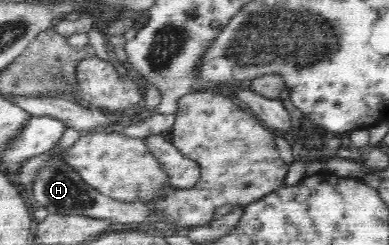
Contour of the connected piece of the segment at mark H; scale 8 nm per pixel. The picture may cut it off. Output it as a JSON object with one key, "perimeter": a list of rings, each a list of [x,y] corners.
{"perimeter":[[[72,127],[66,128],[66,132],[62,134],[60,142],[56,142],[50,150],[48,150],[48,164],[44,164],[36,176],[36,180],[32,182],[29,193],[33,195],[34,205],[36,207],[44,207],[49,214],[60,214],[64,216],[87,216],[88,218],[98,218],[107,220],[116,224],[142,224],[155,219],[154,207],[152,203],[142,202],[122,202],[121,200],[113,200],[98,190],[86,184],[79,174],[66,162],[61,159],[61,154],[70,148],[82,135],[83,132]]]}

